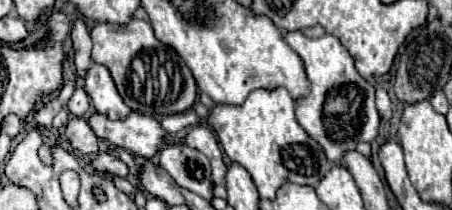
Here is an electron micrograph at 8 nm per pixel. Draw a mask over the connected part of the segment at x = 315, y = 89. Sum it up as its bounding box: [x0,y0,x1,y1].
[283,31,379,163]

